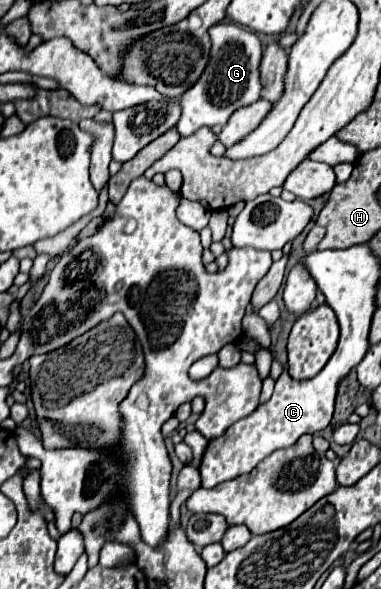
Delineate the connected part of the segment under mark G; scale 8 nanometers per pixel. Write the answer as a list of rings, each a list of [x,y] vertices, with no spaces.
[[[216,24],[210,28],[212,56],[202,78],[182,94],[182,118],[176,126],[180,138],[194,134],[202,126],[224,126],[226,120],[238,108],[260,100],[260,80],[258,80],[258,60],[262,58],[262,44],[254,32],[246,32],[236,24]]]

